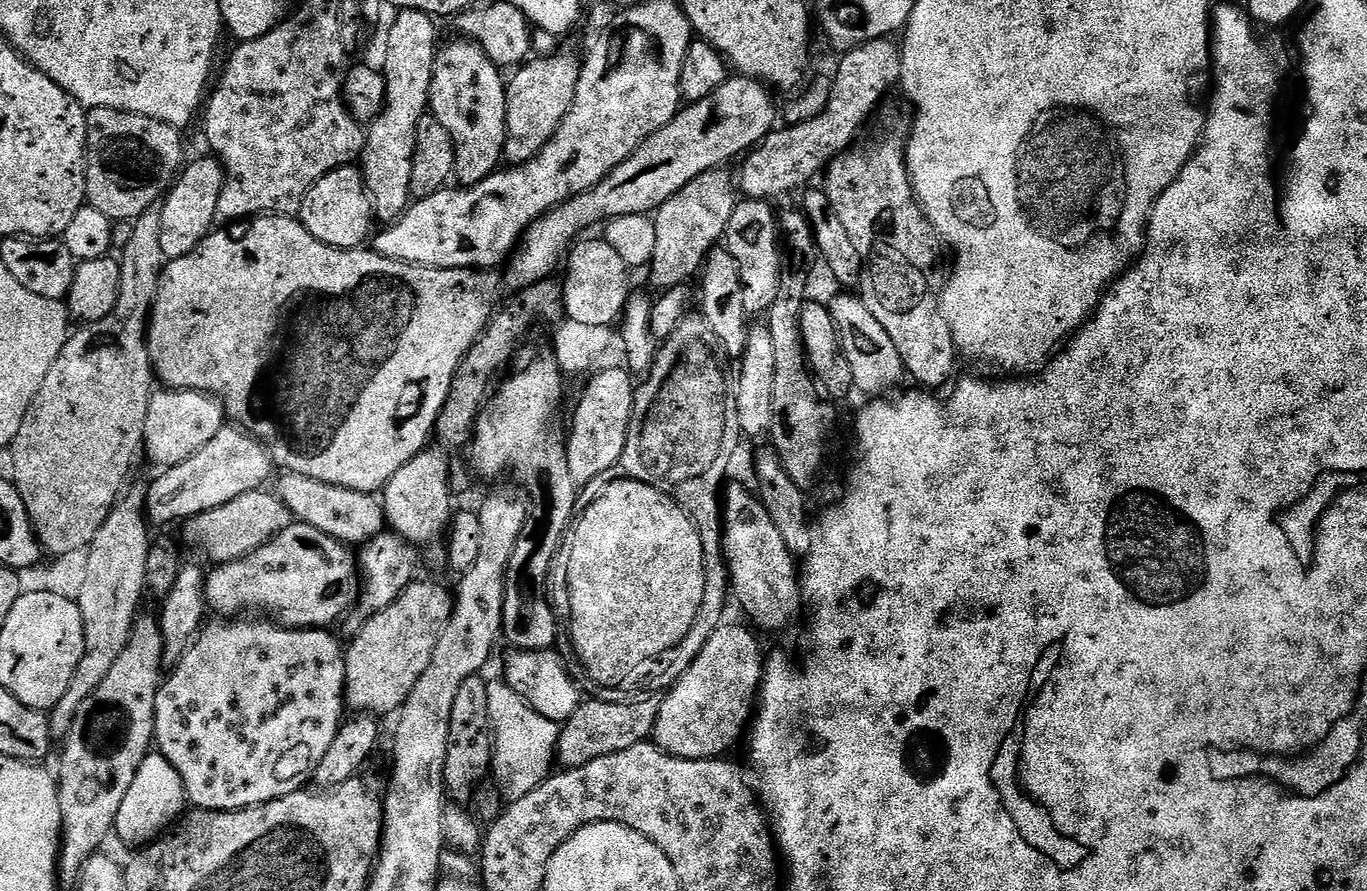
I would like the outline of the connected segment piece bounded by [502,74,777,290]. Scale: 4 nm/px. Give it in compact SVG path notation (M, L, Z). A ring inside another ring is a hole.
M736 74L714 94L681 107L669 124L642 142L626 162L619 164L592 191L571 196L559 208L535 220L507 261L508 273L502 276L503 283L505 280L512 290L519 290L549 279L555 273L552 271L565 263L579 232L594 227L599 220L607 222L618 216L653 213L694 178L751 151L777 127L776 104L771 94L761 81Z

